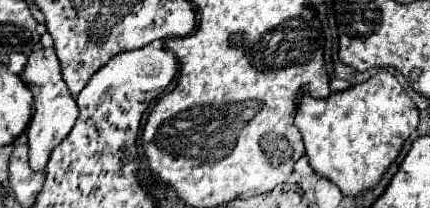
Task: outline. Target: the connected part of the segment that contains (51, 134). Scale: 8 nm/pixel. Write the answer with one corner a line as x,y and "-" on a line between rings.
37,48
29,54
29,60
19,74
21,82
33,92
35,98
35,112
33,118
27,126
27,138
29,138
29,164
35,170
43,170
51,150
71,132
77,116
79,116
79,106
73,100
61,72
61,62
55,54
55,48

